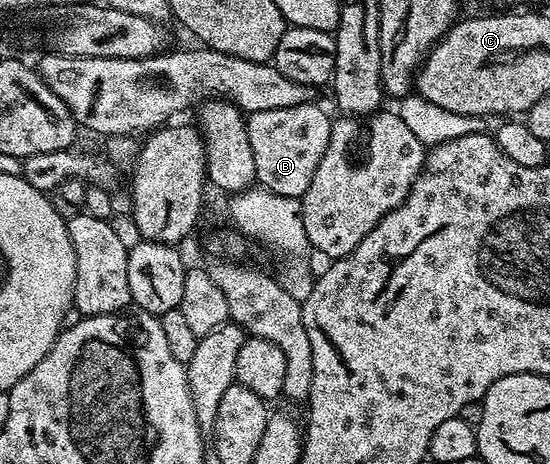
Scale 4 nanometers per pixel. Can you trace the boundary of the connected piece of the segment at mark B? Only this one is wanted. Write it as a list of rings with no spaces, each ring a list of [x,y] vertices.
[[[317,103],[299,107],[279,107],[276,111],[255,111],[248,114],[245,126],[251,151],[255,155],[256,184],[278,195],[300,198],[315,179],[315,167],[327,151],[333,121]]]

